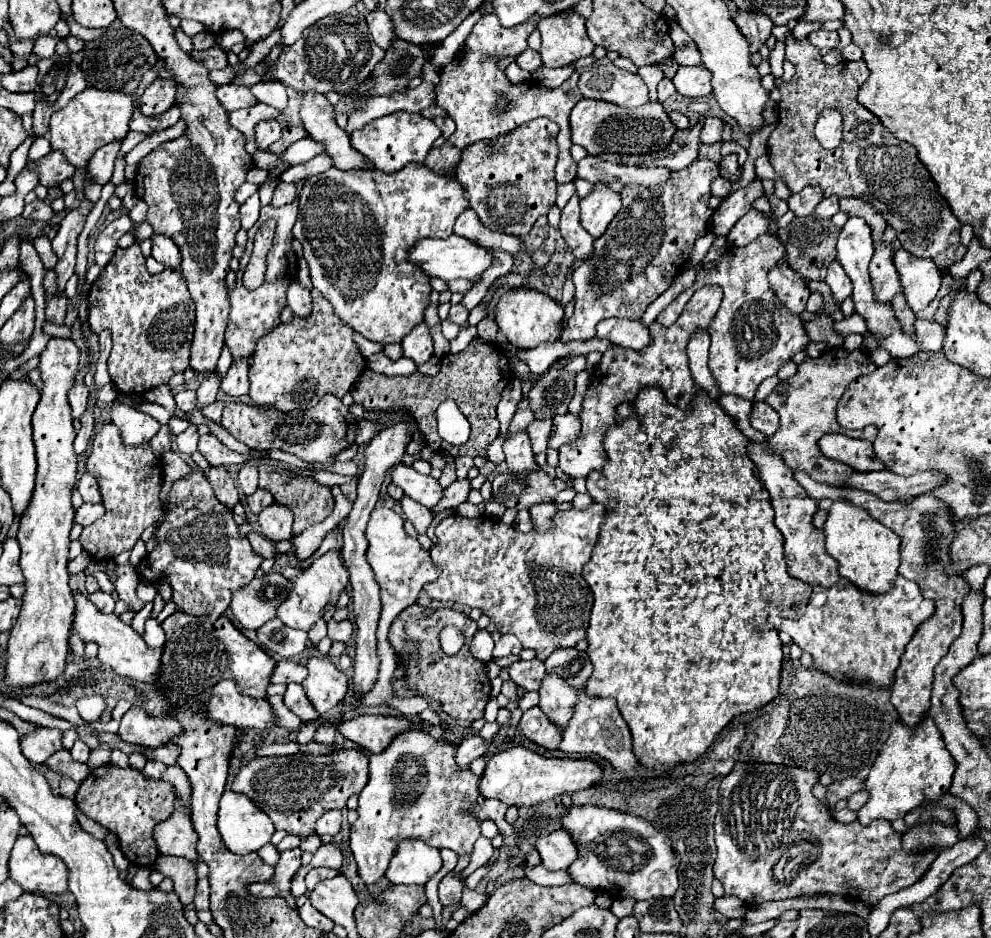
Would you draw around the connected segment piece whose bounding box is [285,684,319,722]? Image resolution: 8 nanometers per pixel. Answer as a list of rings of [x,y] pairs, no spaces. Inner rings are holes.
[[[289,684],[285,692],[285,704],[287,708],[297,714],[303,722],[307,720],[317,720],[319,712],[313,708],[313,704],[305,698],[305,690],[301,684]]]

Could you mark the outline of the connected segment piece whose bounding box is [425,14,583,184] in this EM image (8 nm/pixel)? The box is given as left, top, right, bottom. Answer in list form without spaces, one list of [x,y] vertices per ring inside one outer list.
[[[495,14],[483,16],[471,30],[469,38],[465,40],[463,50],[455,56],[453,62],[443,66],[439,70],[439,84],[435,86],[437,94],[437,106],[443,108],[455,122],[457,130],[445,146],[439,150],[431,150],[427,156],[427,168],[435,174],[445,174],[445,176],[455,176],[455,168],[461,162],[461,152],[481,140],[497,140],[501,134],[513,132],[513,128],[519,128],[539,116],[551,118],[559,126],[559,135],[556,138],[559,149],[559,160],[555,166],[555,180],[561,182],[571,182],[577,176],[577,162],[571,158],[569,148],[573,146],[571,134],[569,134],[569,112],[571,108],[583,98],[579,88],[577,88],[577,78],[579,74],[573,72],[571,76],[559,86],[559,88],[543,88],[539,86],[539,98],[535,96],[534,90],[530,89],[531,83],[526,82],[525,90],[521,86],[513,85],[507,78],[505,72],[497,68],[497,62],[527,50],[527,38],[531,30],[535,30],[537,24],[529,24],[529,28],[503,28],[497,20]]]

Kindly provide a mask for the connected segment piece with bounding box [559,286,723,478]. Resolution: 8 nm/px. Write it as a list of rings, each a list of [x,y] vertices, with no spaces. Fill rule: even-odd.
[[[703,286],[691,296],[691,300],[685,304],[681,316],[677,318],[677,322],[673,326],[665,328],[657,322],[653,322],[649,326],[651,336],[653,336],[651,346],[645,346],[643,350],[629,350],[629,348],[615,346],[603,354],[603,358],[597,366],[595,380],[589,384],[583,404],[581,404],[583,410],[579,414],[579,418],[581,418],[579,438],[573,440],[571,444],[565,444],[559,448],[559,466],[567,476],[587,478],[589,472],[601,470],[605,466],[607,454],[603,448],[603,438],[605,438],[607,430],[621,420],[615,410],[623,402],[633,402],[643,388],[649,388],[649,386],[661,388],[661,392],[665,394],[669,404],[673,404],[681,410],[691,406],[691,400],[697,394],[697,390],[695,390],[695,380],[689,370],[689,360],[687,360],[685,348],[687,348],[687,342],[693,332],[705,330],[709,326],[709,322],[713,320],[715,312],[721,304],[721,298],[723,298],[723,290],[719,286]],[[599,378],[603,380],[603,388],[599,388]]]

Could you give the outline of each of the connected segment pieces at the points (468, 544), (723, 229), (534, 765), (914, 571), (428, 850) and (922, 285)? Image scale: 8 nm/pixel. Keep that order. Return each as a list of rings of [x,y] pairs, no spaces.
[[[595,502],[589,508],[571,508],[567,512],[557,512],[553,516],[553,530],[531,530],[521,532],[515,526],[505,526],[495,518],[463,518],[449,516],[435,528],[437,540],[433,542],[429,554],[433,562],[441,568],[435,582],[425,584],[425,592],[439,602],[459,602],[471,608],[481,608],[485,616],[491,618],[499,634],[513,634],[519,638],[523,648],[537,652],[539,660],[549,658],[559,648],[571,648],[585,638],[593,594],[581,576],[581,568],[589,562],[591,550],[599,536],[599,526],[605,514],[605,506]]]
[[[753,180],[747,188],[739,188],[737,192],[733,192],[711,216],[711,232],[717,236],[727,236],[735,222],[751,210],[751,202],[759,196],[763,196],[763,186],[759,180]]]
[[[515,746],[491,756],[479,782],[479,794],[483,798],[497,798],[507,806],[533,806],[561,794],[585,790],[593,786],[601,772],[603,770],[593,760],[545,758],[523,746]]]
[[[793,472],[793,476],[807,490],[807,494],[813,500],[831,498],[831,500],[843,500],[843,502],[855,504],[859,508],[865,508],[881,524],[889,526],[901,538],[899,574],[917,582],[921,588],[921,594],[925,598],[935,600],[935,604],[937,604],[935,616],[931,620],[927,620],[917,630],[915,638],[907,644],[905,654],[901,656],[899,670],[895,672],[895,684],[891,688],[891,704],[899,712],[899,720],[903,724],[907,724],[909,728],[915,728],[921,722],[921,718],[925,716],[925,712],[929,710],[933,670],[941,662],[941,658],[949,652],[949,646],[961,634],[961,628],[963,628],[961,604],[969,590],[965,588],[965,584],[961,584],[961,576],[945,576],[945,572],[941,572],[941,560],[945,560],[945,544],[949,544],[951,512],[949,512],[949,508],[945,508],[945,502],[941,502],[929,494],[921,494],[909,504],[881,502],[870,492],[849,492],[849,488],[835,488],[829,484],[815,482],[805,472]]]
[[[403,840],[385,872],[393,884],[425,884],[441,868],[439,850],[423,840]]]
[[[895,248],[895,266],[901,276],[903,294],[909,308],[917,314],[937,296],[941,286],[941,274],[933,260],[909,256],[903,248]]]

